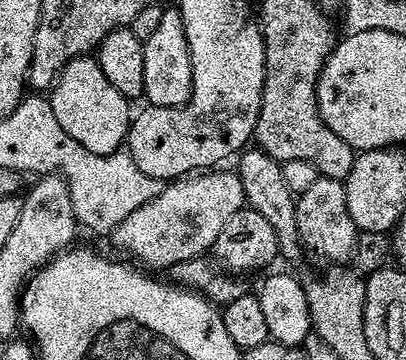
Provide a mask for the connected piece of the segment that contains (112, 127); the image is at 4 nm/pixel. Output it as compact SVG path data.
M90 54L71 59L59 72L49 91L53 117L57 117L61 129L73 137L73 141L85 145L89 153L108 155L124 146L123 138L131 127L132 104L101 73L98 58Z

